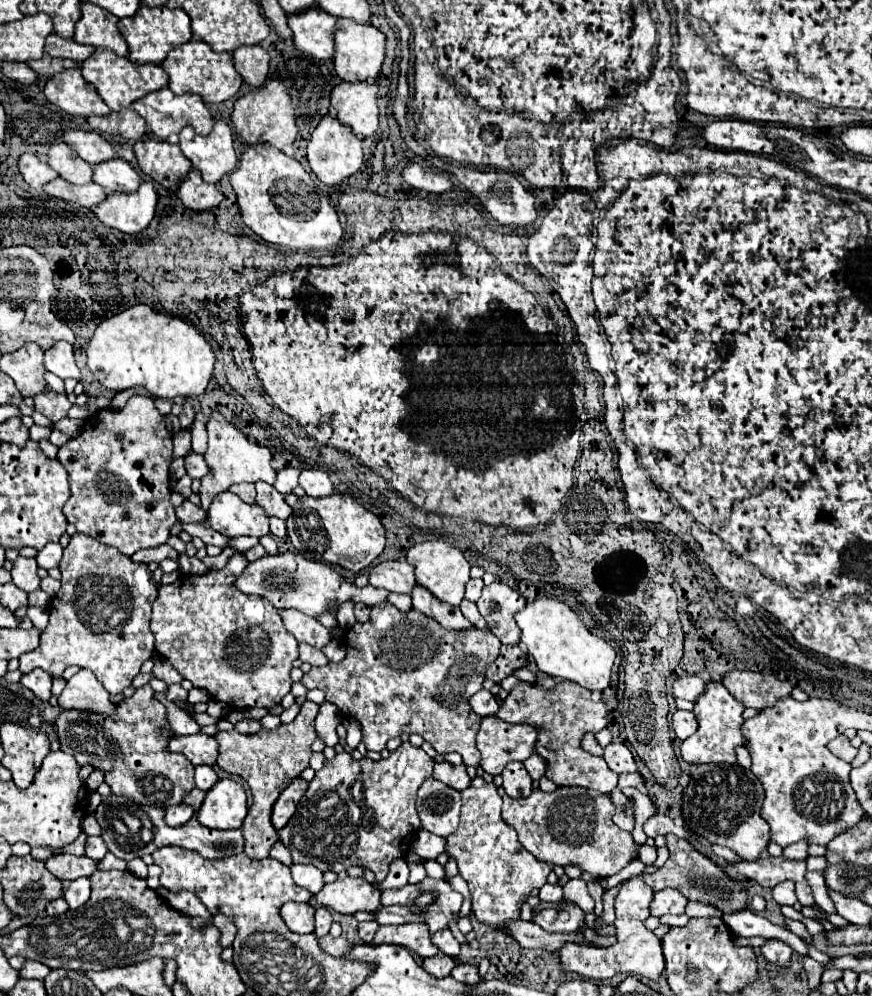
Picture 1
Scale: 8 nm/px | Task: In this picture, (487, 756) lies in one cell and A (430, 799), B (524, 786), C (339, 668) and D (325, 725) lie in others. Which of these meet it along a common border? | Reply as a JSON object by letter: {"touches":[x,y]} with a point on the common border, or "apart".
{"A":"apart","B":{"touches":[508,764]},"C":{"touches":[475,742]},"D":"apart"}

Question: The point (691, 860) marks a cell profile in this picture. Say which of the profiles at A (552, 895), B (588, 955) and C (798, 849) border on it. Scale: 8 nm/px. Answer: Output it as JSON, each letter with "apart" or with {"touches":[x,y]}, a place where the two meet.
{"A":"apart","B":{"touches":[646,884]},"C":"apart"}

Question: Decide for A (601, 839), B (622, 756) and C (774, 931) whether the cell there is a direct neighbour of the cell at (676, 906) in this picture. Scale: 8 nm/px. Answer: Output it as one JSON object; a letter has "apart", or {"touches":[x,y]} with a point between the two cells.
{"A":"apart","B":"apart","C":"apart"}

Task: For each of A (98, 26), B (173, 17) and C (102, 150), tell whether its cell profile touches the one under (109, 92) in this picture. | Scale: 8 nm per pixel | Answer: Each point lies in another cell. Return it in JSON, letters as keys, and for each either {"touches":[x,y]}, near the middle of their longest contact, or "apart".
{"A":{"touches":[112,51]},"B":{"touches":[142,63]},"C":"apart"}

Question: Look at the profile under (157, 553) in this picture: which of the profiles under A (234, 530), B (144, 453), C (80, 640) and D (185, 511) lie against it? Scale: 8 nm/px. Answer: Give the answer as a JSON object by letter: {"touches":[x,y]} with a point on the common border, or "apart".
{"A":"apart","B":{"touches":[148,547]},"C":{"touches":[137,561]},"D":"apart"}

